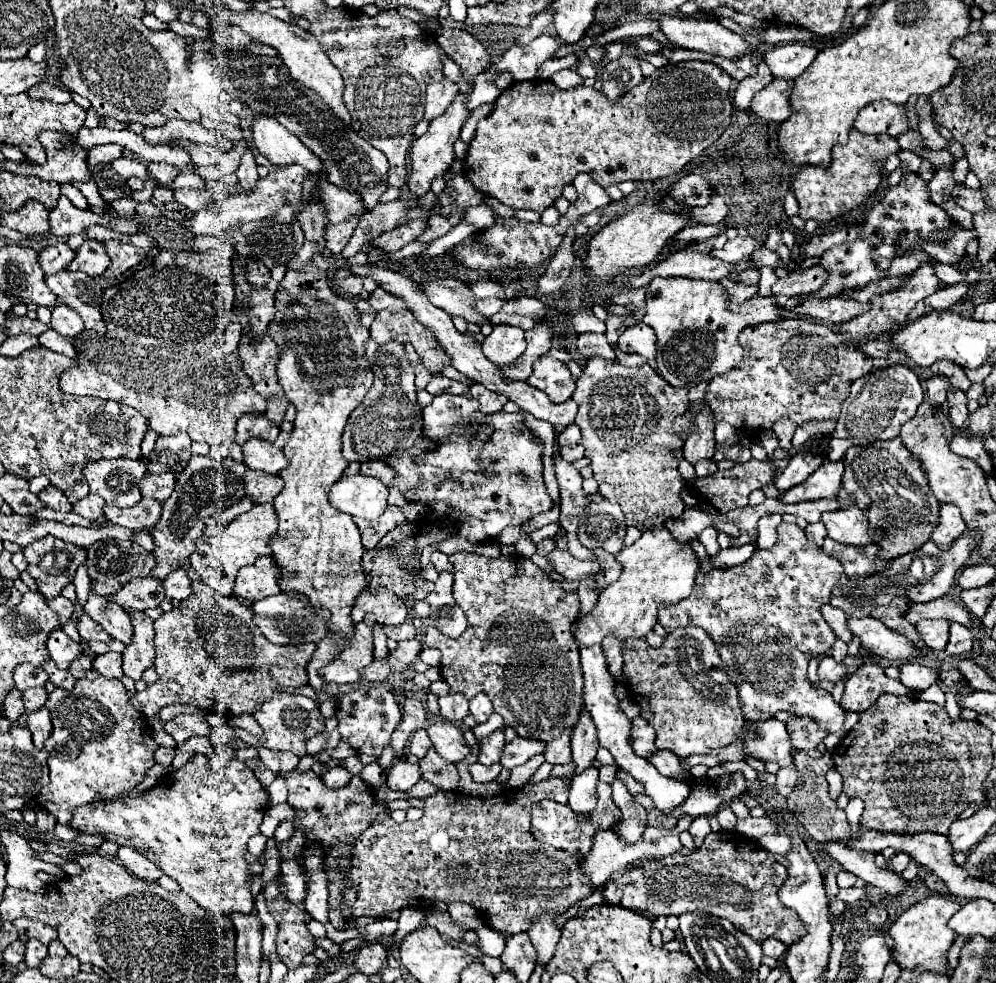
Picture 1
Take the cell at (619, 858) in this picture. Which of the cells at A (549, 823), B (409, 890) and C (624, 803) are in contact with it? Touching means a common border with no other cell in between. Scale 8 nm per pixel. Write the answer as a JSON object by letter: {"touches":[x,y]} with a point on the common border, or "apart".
{"A":{"touches":[592,842]},"B":{"touches":[585,876]},"C":{"touches":[626,840]}}

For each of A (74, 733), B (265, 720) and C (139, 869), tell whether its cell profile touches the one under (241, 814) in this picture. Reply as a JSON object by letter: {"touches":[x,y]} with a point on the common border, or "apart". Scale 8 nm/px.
{"A":{"touches":[93,803]},"B":"apart","C":{"touches":[145,855]}}

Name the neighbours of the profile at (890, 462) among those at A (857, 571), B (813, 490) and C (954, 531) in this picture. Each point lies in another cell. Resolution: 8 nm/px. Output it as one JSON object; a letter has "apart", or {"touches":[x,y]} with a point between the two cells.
{"A":{"touches":[882,557]},"B":{"touches":[842,474]},"C":{"touches":[938,520]}}

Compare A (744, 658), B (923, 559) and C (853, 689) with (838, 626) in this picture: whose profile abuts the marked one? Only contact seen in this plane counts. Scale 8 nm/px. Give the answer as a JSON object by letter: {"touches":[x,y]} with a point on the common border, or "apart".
{"A":{"touches":[825,619]},"B":{"touches":[839,608]},"C":"apart"}

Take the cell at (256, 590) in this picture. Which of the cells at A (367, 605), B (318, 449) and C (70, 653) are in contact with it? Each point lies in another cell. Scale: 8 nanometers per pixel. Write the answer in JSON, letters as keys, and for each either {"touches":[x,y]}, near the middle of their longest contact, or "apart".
{"A":"apart","B":{"touches":[281,571]},"C":"apart"}

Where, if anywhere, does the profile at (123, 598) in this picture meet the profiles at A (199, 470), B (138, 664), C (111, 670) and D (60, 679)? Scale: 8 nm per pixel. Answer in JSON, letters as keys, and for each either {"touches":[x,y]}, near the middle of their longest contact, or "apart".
{"A":{"touches":[155,578]},"B":{"touches":[134,609]},"C":"apart","D":"apart"}

